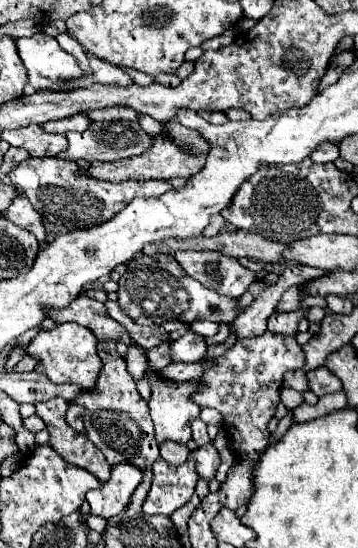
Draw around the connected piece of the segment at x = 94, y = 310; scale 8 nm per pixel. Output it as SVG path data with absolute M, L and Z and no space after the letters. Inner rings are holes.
M80 294L68 308L64 308L64 312L56 312L54 320L58 324L62 324L62 322L84 324L86 328L90 328L96 334L98 340L122 338L128 346L132 344L132 338L126 334L126 330L106 314L104 304L98 300L92 300L84 294Z

